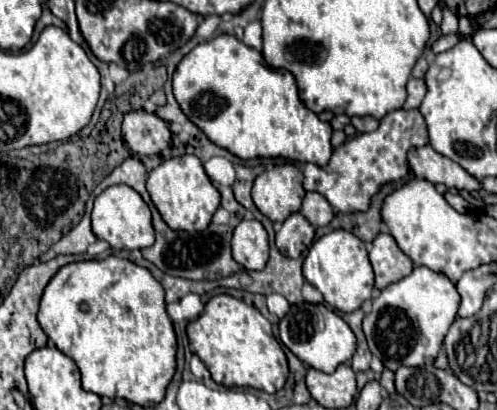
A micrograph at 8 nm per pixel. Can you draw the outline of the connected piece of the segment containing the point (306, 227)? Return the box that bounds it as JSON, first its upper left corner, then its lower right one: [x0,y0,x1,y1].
[277,213,315,257]

